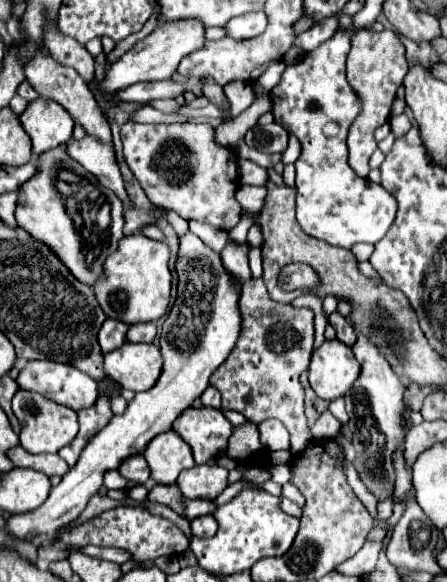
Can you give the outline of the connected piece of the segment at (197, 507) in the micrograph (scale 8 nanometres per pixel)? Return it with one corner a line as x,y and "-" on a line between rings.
184,497
184,515
188,519
194,519
198,515
204,513
212,513
216,509
216,505
212,501
204,501
204,499
186,499

